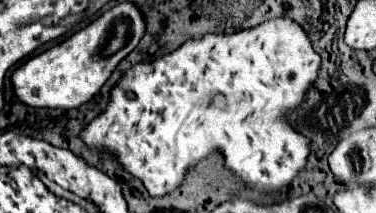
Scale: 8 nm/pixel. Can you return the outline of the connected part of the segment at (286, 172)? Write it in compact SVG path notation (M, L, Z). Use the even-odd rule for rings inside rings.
M277 16L273 20L265 20L263 24L259 26L253 26L253 28L245 28L245 30L237 30L237 32L231 32L231 34L205 34L205 36L199 36L199 38L189 38L185 40L177 50L173 50L171 54L163 54L159 58L155 58L153 62L141 62L141 64L135 64L131 66L129 70L125 70L117 84L111 88L111 94L109 94L109 104L107 108L97 114L79 134L79 138L83 140L85 146L93 148L93 150L103 150L105 154L109 154L111 158L115 158L121 168L125 172L129 172L131 176L139 178L147 192L151 196L165 196L169 192L173 192L175 188L179 188L183 184L183 180L187 178L189 170L193 170L201 160L205 160L207 156L219 152L223 156L223 162L225 162L225 168L231 170L239 180L245 182L247 188L253 188L253 190L259 190L263 194L269 194L269 192L279 192L281 188L289 186L291 180L305 168L307 164L307 156L311 152L311 144L309 144L309 138L305 138L301 132L293 130L291 124L289 124L289 116L303 104L305 96L307 96L307 90L317 82L317 74L319 74L319 68L321 68L321 56L315 52L307 32L295 22L295 20L289 20L287 16Z

